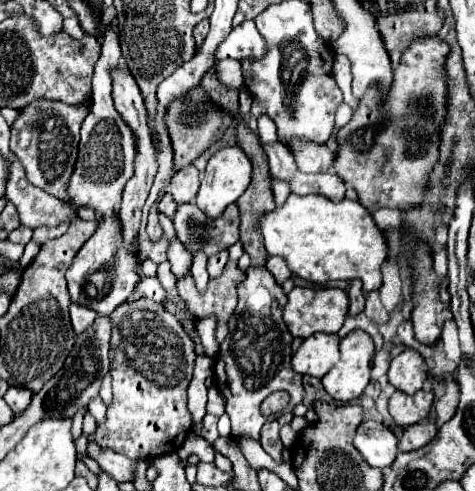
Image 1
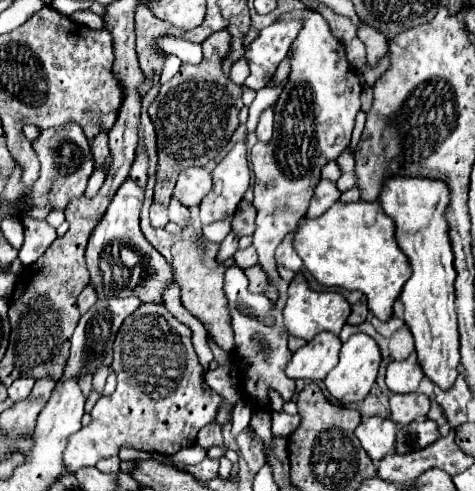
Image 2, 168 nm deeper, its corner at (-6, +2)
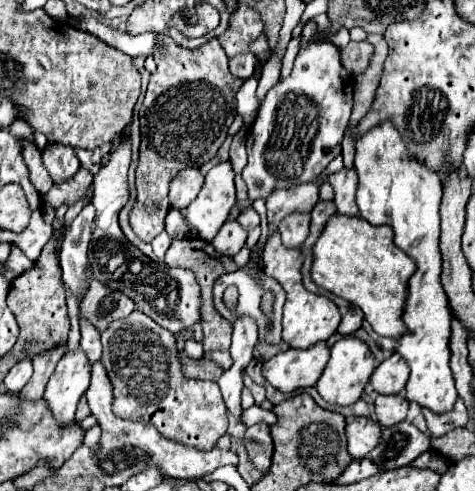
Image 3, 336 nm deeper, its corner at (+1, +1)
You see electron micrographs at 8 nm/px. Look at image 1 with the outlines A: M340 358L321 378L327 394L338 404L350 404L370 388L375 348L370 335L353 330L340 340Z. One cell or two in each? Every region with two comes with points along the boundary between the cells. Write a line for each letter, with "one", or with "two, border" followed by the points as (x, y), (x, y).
A: one

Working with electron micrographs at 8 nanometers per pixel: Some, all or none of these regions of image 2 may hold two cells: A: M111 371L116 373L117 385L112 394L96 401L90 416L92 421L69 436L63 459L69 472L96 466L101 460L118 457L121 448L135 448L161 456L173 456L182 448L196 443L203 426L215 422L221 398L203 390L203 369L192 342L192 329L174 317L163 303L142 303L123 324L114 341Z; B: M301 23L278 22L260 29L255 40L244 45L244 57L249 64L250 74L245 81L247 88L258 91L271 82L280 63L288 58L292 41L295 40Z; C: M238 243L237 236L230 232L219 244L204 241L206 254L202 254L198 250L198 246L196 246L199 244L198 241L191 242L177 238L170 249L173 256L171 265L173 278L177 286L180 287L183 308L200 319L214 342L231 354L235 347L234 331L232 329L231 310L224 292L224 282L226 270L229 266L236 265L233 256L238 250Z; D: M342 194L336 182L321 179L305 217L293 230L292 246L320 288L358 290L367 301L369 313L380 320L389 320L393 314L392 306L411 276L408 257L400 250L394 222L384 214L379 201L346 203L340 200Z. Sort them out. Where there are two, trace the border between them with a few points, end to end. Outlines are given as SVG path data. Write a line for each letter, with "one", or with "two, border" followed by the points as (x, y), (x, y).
A: one
B: one
C: two, border (218, 244), (215, 257), (219, 261), (232, 257)
D: two, border (339, 200), (319, 215), (305, 217)

